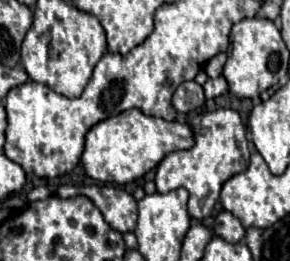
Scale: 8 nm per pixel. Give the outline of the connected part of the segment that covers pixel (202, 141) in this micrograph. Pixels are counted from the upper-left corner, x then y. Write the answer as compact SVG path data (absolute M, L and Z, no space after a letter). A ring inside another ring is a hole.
M220 108L214 112L206 112L202 120L192 128L196 136L196 144L190 150L180 150L168 154L156 170L156 190L166 194L176 188L186 188L190 198L188 198L188 214L192 220L204 220L212 214L222 184L234 176L240 174L248 168L250 162L250 152L248 152L248 140L246 140L246 130L244 124L238 116L236 110L230 108Z

